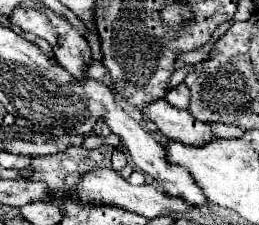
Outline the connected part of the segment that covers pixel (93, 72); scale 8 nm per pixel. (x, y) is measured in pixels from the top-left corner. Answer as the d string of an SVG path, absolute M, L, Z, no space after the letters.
M92 61L92 63L88 63L88 65L84 67L84 73L86 73L88 77L96 79L96 81L102 81L102 83L108 85L110 89L114 89L114 87L112 87L112 79L110 79L110 75L108 75L108 69L106 69L100 61Z

